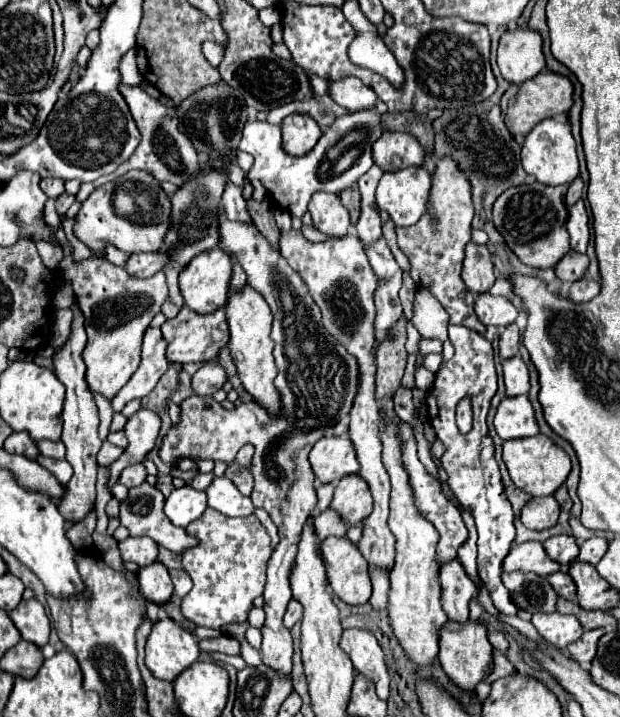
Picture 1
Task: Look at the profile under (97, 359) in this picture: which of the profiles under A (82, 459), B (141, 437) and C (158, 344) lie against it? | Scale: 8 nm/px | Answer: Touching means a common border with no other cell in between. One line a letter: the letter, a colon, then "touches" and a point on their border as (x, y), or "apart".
A: touches (84, 345)
B: apart
C: touches (138, 365)

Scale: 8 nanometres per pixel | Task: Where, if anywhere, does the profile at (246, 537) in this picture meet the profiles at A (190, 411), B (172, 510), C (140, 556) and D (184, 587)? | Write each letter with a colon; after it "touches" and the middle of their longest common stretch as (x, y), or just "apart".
A: touches (266, 571)
B: touches (196, 518)
C: apart
D: touches (191, 582)

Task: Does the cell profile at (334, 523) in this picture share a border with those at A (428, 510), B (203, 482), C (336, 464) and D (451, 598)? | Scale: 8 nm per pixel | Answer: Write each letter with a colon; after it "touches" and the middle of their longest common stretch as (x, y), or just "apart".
A: apart
B: apart
C: apart
D: apart

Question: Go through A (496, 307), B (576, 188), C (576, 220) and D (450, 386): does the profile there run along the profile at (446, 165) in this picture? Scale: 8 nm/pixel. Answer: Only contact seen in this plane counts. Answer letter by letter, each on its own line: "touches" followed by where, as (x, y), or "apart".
A: touches (476, 314)
B: apart
C: apart
D: touches (468, 327)

